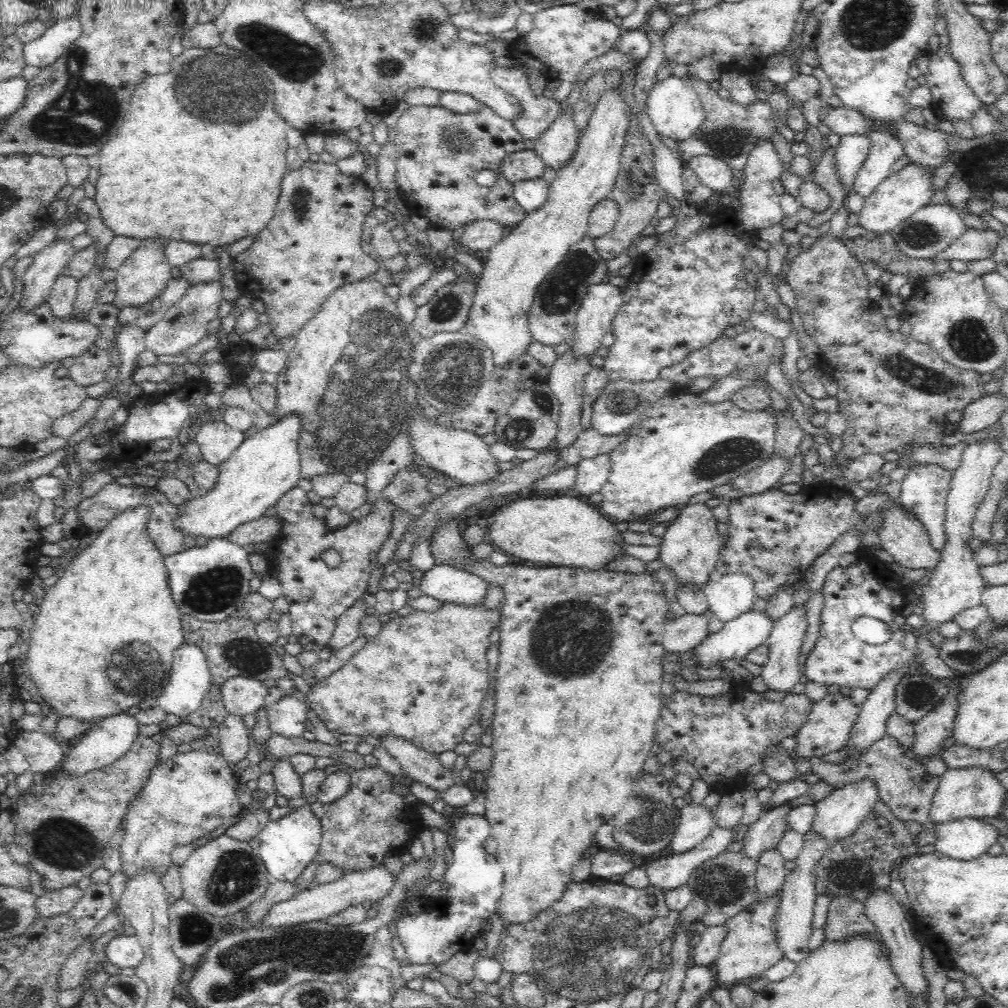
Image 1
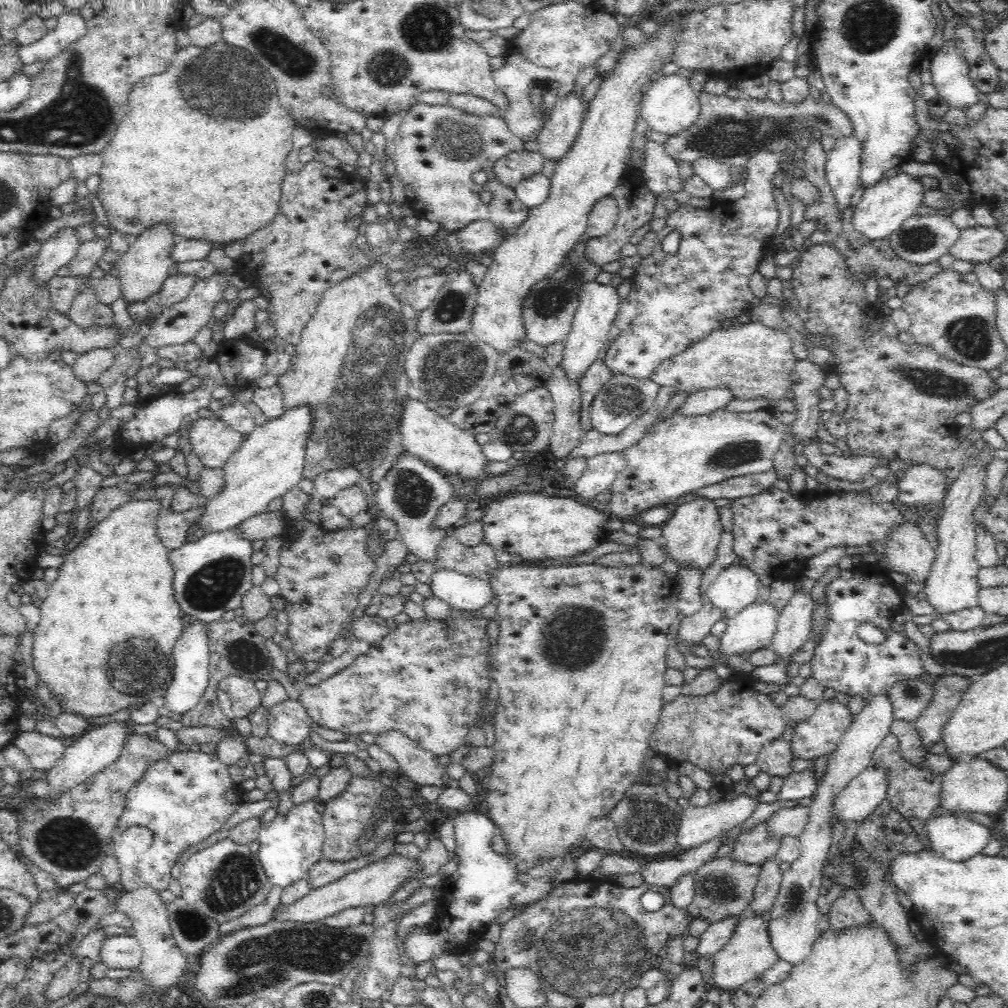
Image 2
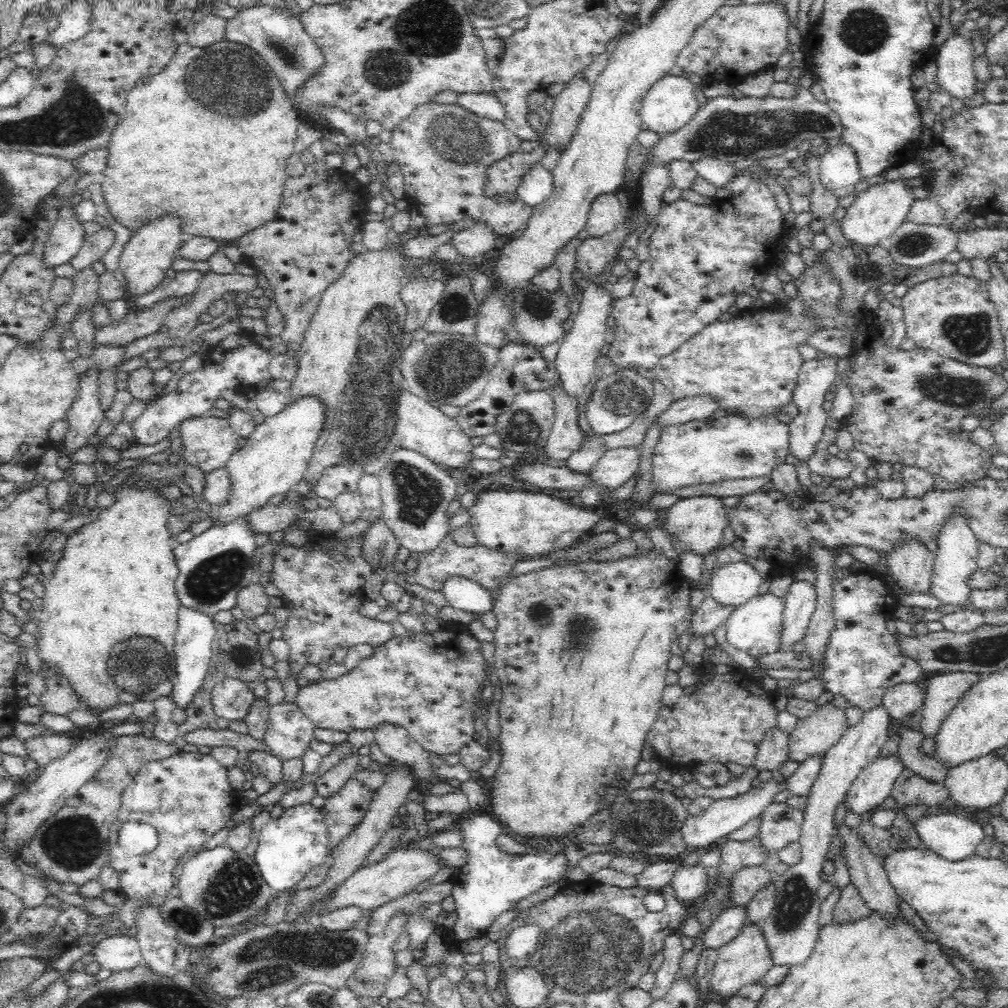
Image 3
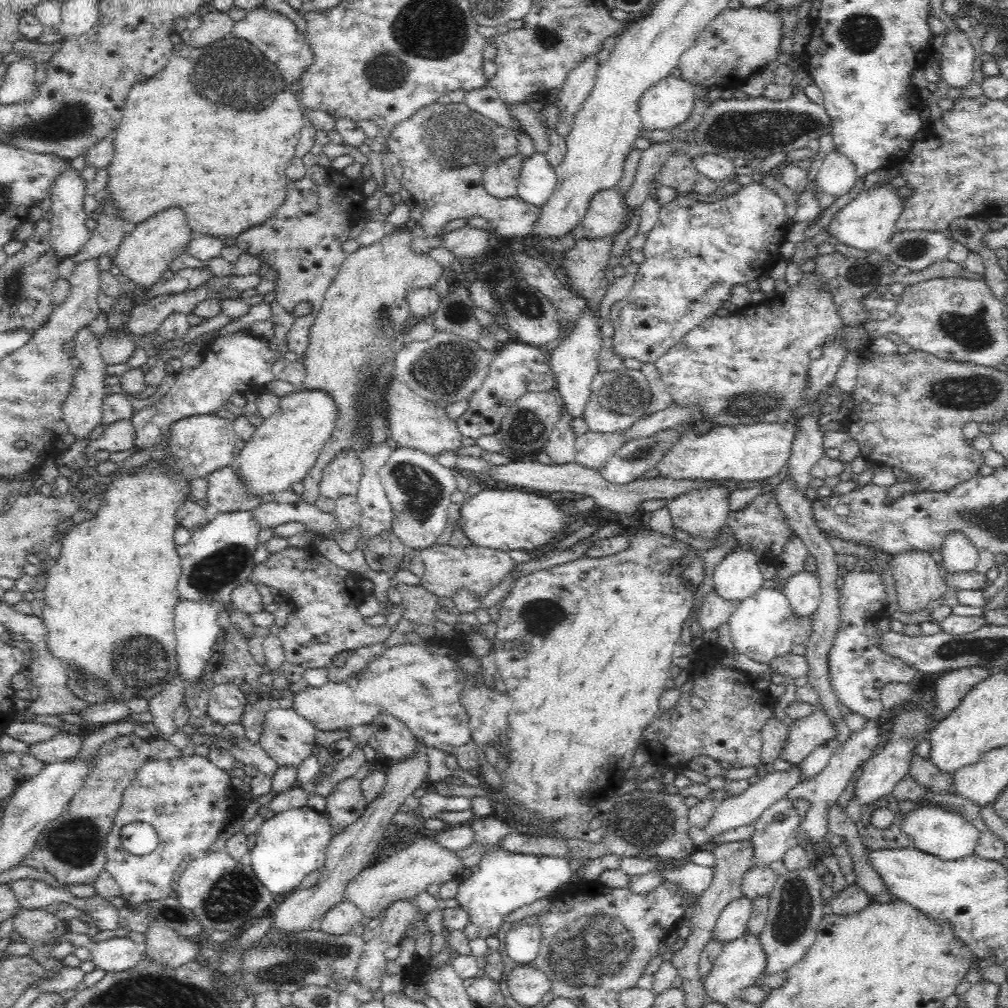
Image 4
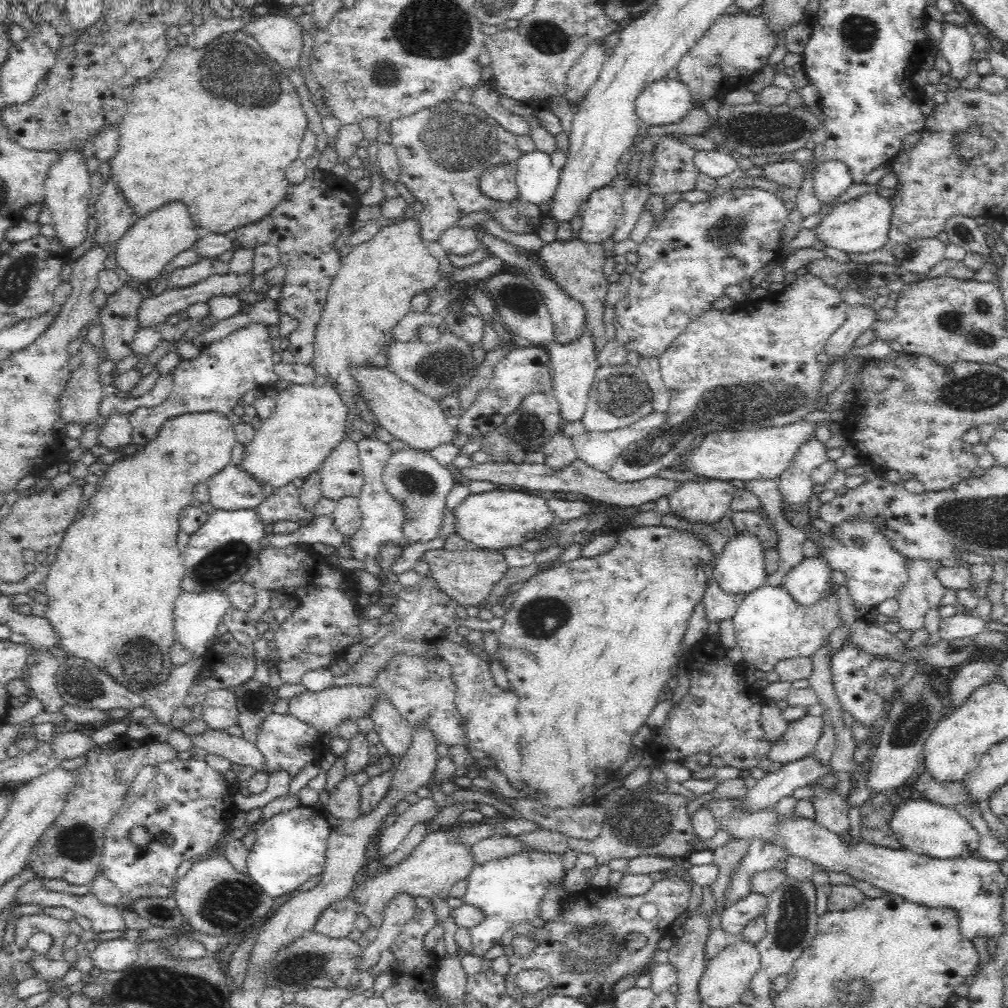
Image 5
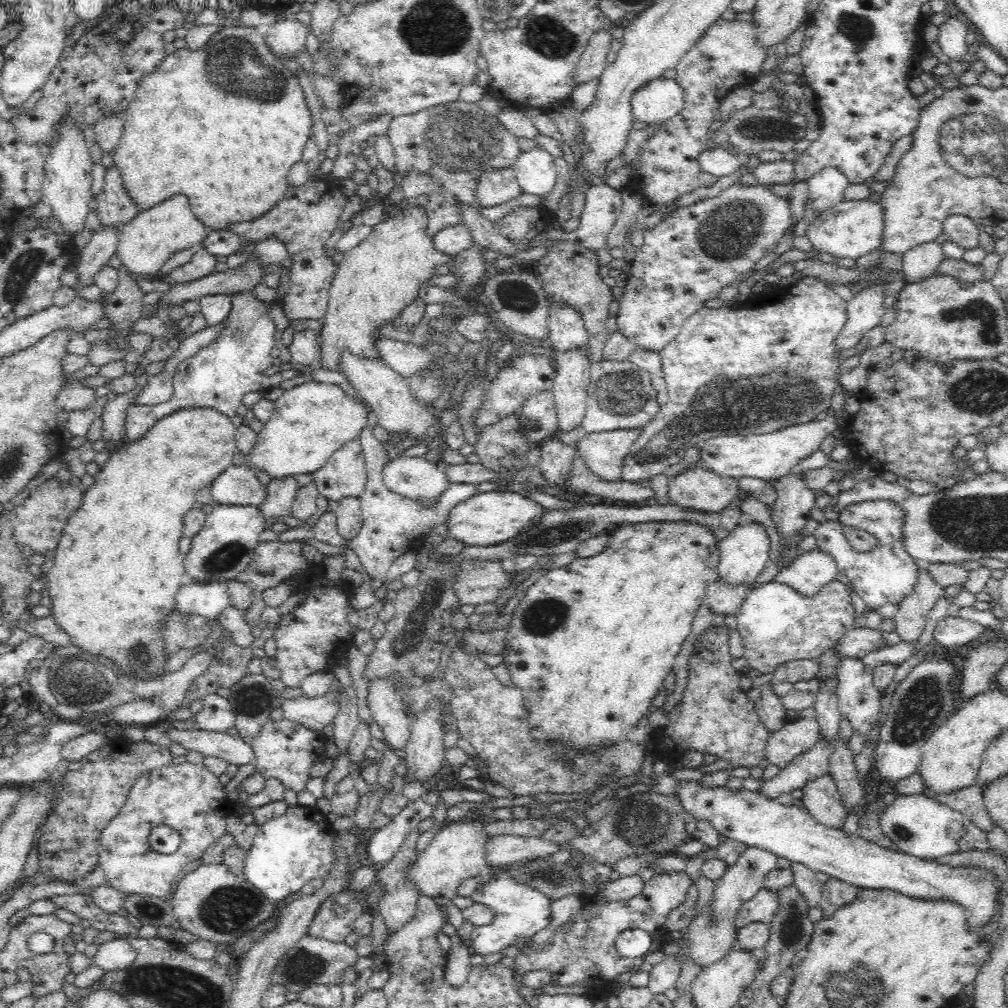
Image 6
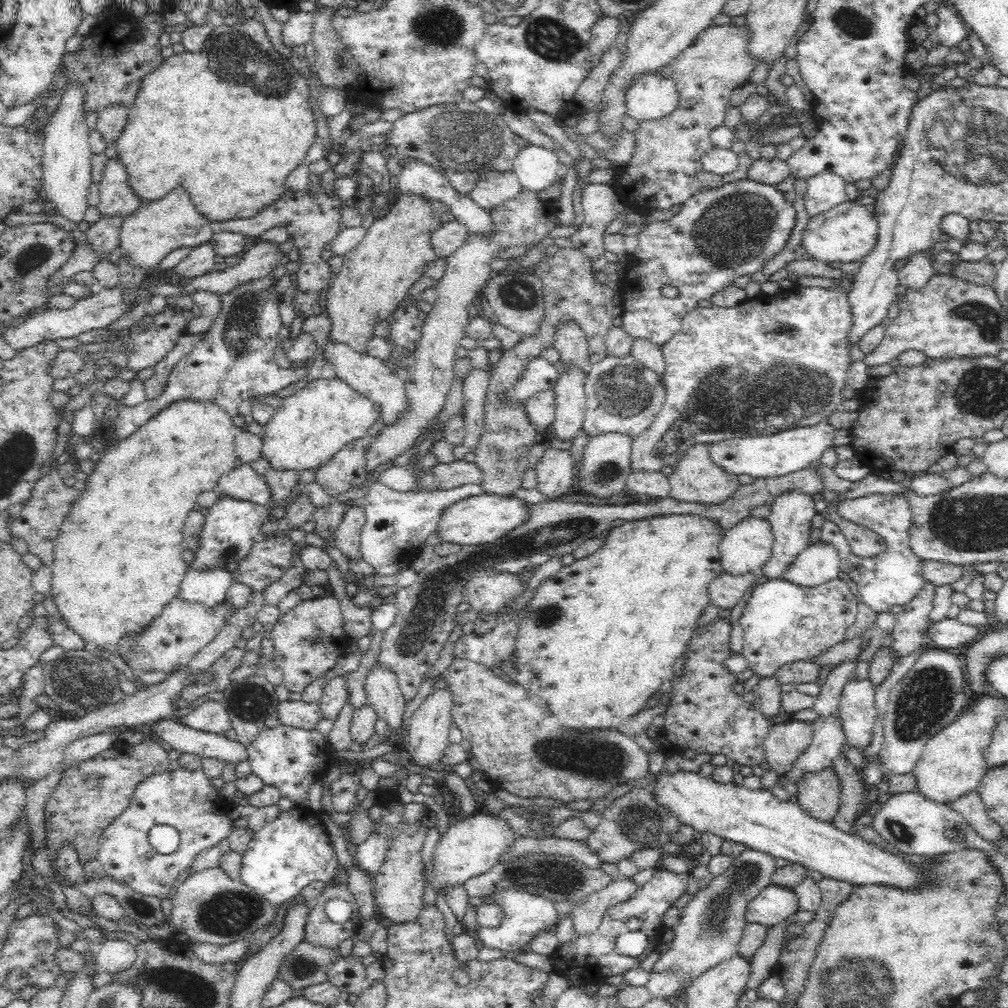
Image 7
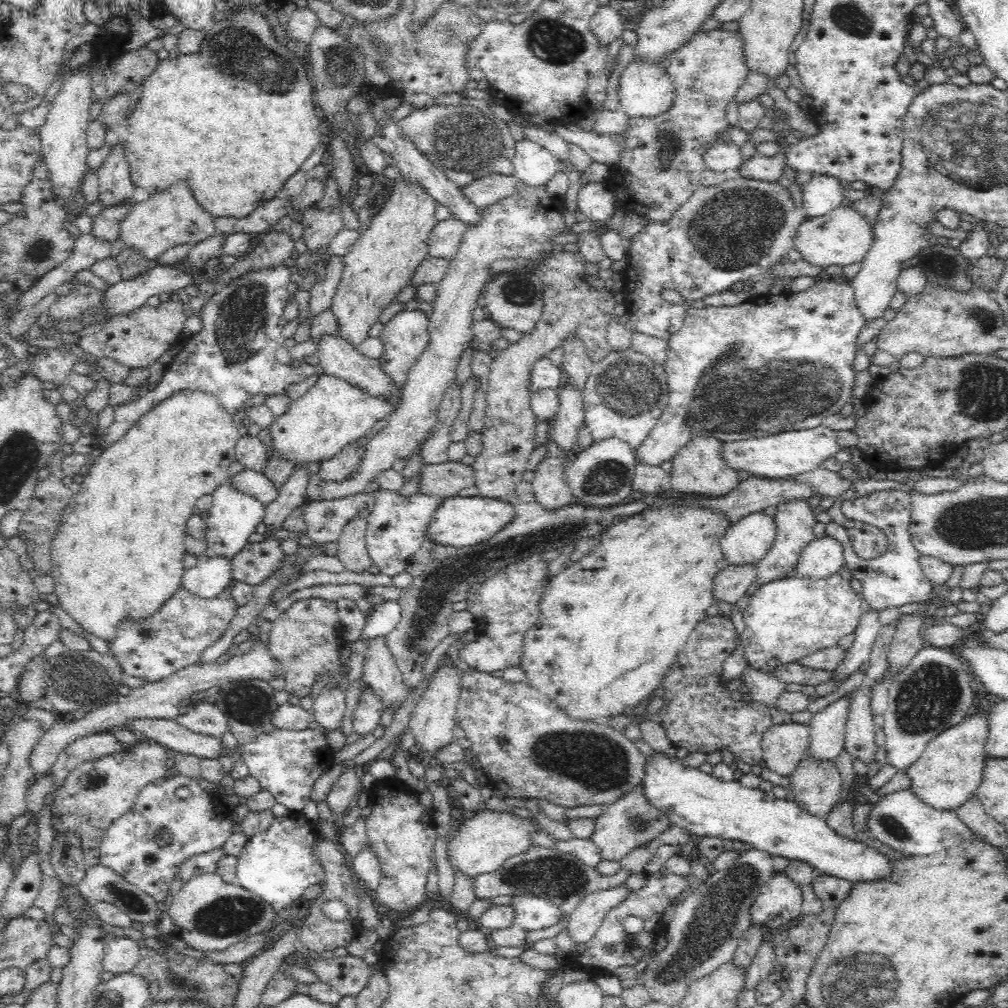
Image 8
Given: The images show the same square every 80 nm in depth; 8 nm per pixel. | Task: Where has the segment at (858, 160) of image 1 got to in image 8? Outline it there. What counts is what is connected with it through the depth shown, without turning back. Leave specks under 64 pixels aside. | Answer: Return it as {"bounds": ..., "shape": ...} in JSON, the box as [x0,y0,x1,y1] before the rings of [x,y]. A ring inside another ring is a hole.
{"bounds":[802,175,846,219],"shape":[[[814,175],[802,188],[804,216],[813,219],[829,213],[846,203],[842,196],[843,186],[837,177]]]}

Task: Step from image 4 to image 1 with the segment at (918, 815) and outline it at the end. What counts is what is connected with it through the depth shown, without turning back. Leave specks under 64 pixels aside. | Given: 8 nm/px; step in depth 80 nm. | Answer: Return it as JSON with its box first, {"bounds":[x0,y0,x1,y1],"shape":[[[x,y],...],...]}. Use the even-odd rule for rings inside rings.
{"bounds":[932,818,998,861],"shape":[[[974,818],[932,824],[936,851],[954,860],[969,861],[984,854],[997,842],[998,830]]]}

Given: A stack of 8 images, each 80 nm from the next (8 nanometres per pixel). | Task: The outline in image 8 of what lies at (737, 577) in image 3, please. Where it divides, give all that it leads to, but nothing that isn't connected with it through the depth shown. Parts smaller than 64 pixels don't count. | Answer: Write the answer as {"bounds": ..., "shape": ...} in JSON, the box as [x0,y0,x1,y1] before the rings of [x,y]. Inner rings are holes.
{"bounds":[721,511,776,564],"shape":[[[764,511],[753,512],[730,525],[721,540],[722,553],[728,564],[757,563],[776,538],[776,523]]]}

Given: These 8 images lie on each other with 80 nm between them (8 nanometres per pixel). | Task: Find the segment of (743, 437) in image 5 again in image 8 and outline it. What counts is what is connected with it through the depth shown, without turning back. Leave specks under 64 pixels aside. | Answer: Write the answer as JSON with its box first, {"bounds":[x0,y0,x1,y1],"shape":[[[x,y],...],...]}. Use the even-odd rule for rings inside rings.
{"bounds":[721,425,841,478],"shape":[[[820,425],[816,428],[781,432],[764,438],[724,443],[721,453],[728,466],[734,470],[742,468],[749,474],[759,474],[768,478],[783,478],[816,470],[816,468],[823,466],[825,460],[835,458],[834,456],[841,449],[841,446],[836,442],[836,431]]]}

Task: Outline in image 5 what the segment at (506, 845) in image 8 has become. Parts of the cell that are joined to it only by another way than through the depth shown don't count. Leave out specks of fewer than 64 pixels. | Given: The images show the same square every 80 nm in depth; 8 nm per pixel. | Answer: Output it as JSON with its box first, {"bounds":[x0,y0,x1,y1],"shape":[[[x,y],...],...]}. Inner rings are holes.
{"bounds":[350,828,478,930],"shape":[[[449,828],[448,831],[440,830],[436,833],[429,833],[397,866],[383,867],[383,870],[374,876],[357,881],[350,896],[364,909],[363,915],[368,916],[373,930],[379,930],[382,926],[382,912],[386,904],[389,904],[389,901],[399,893],[430,900],[435,909],[437,924],[443,924],[446,918],[451,916],[452,908],[447,905],[450,890],[454,888],[454,884],[466,879],[473,868],[478,865],[474,862],[471,845],[458,842],[453,831],[453,828]]]}

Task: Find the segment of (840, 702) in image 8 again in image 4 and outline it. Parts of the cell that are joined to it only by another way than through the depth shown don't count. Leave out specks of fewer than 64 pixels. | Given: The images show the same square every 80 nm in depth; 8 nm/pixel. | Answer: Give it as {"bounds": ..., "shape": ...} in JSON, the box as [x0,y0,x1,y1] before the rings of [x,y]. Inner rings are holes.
{"bounds":[690,766,807,848],"shape":[[[800,766],[795,767],[796,768],[794,769],[783,772],[777,771],[766,773],[758,783],[752,784],[752,786],[750,785],[746,791],[742,792],[737,797],[730,798],[730,800],[717,804],[715,808],[716,812],[714,812],[710,824],[708,824],[704,830],[691,828],[690,839],[692,839],[692,842],[698,848],[703,848],[705,847],[705,842],[708,842],[708,839],[723,833],[727,829],[736,829],[738,827],[750,825],[753,821],[756,822],[757,819],[772,806],[772,804],[787,797],[794,786],[798,786],[802,781],[807,780],[804,779]]]}

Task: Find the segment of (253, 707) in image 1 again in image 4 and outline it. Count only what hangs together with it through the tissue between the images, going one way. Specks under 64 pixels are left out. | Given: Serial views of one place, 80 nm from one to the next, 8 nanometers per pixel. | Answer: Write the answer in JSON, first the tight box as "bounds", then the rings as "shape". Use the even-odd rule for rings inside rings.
{"bounds":[206,684,244,727],"shape":[[[219,684],[212,687],[206,704],[206,715],[223,727],[239,723],[244,710],[244,692],[238,685]]]}

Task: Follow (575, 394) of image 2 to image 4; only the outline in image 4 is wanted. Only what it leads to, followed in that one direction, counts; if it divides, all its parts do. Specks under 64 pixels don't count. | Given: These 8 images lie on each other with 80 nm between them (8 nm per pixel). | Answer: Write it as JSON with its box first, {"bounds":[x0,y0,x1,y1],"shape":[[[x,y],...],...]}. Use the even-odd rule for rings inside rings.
{"bounds":[542,410,577,465],"shape":[[[563,410],[560,421],[554,425],[550,438],[542,448],[550,457],[552,465],[568,464],[575,460],[574,442],[577,435],[570,427],[572,421],[570,414]]]}

